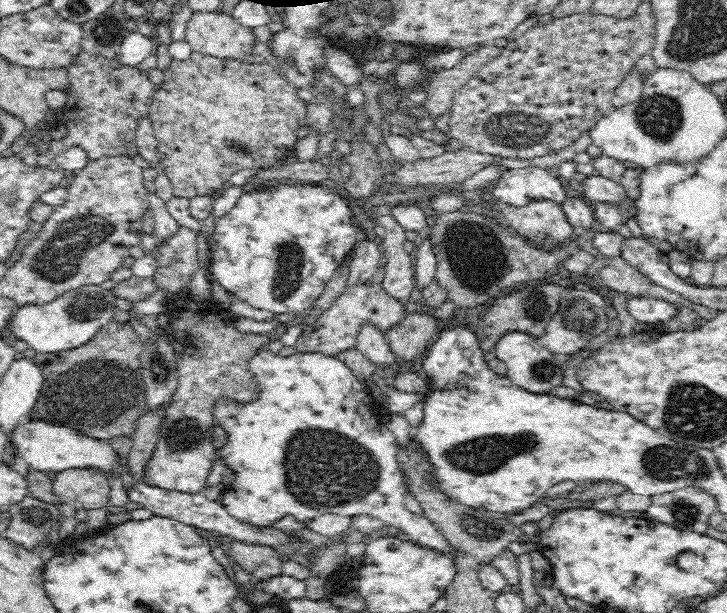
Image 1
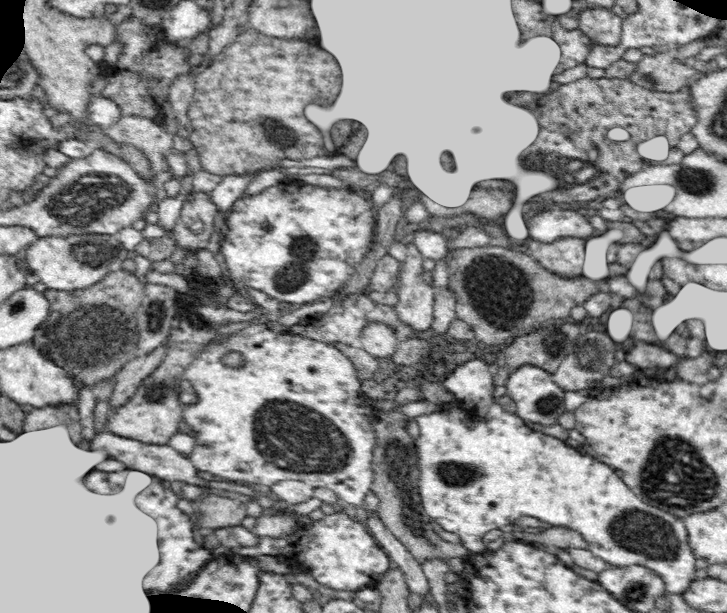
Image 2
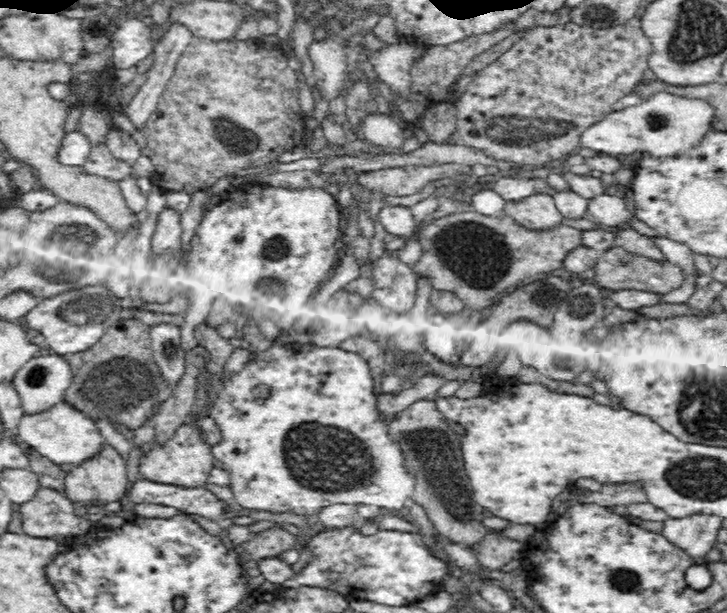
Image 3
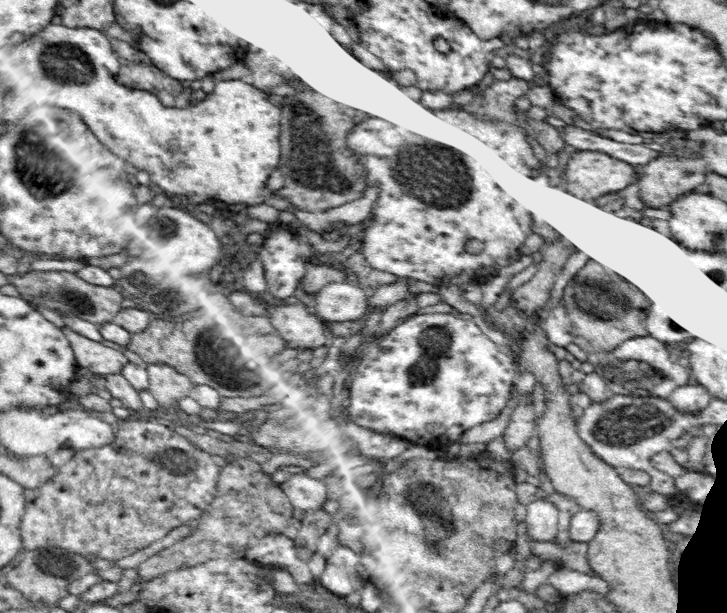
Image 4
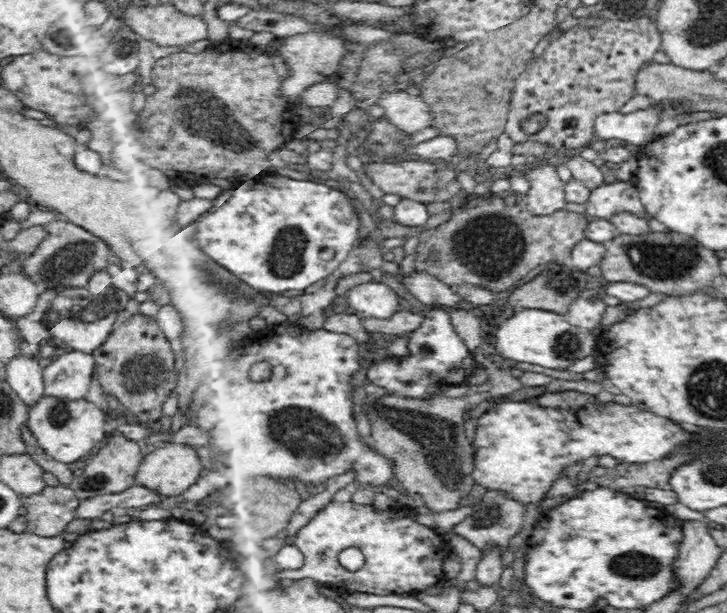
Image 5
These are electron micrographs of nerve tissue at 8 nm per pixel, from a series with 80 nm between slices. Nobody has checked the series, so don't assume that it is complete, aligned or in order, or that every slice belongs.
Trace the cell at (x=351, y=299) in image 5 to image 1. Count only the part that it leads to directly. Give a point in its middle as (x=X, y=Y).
(x=371, y=343)

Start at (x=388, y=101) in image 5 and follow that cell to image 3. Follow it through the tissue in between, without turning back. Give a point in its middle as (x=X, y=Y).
(x=380, y=129)

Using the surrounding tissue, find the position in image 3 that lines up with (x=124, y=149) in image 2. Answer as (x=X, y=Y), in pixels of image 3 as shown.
(x=88, y=188)

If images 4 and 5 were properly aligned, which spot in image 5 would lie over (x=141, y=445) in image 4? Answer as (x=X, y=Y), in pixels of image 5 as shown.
(x=569, y=129)

